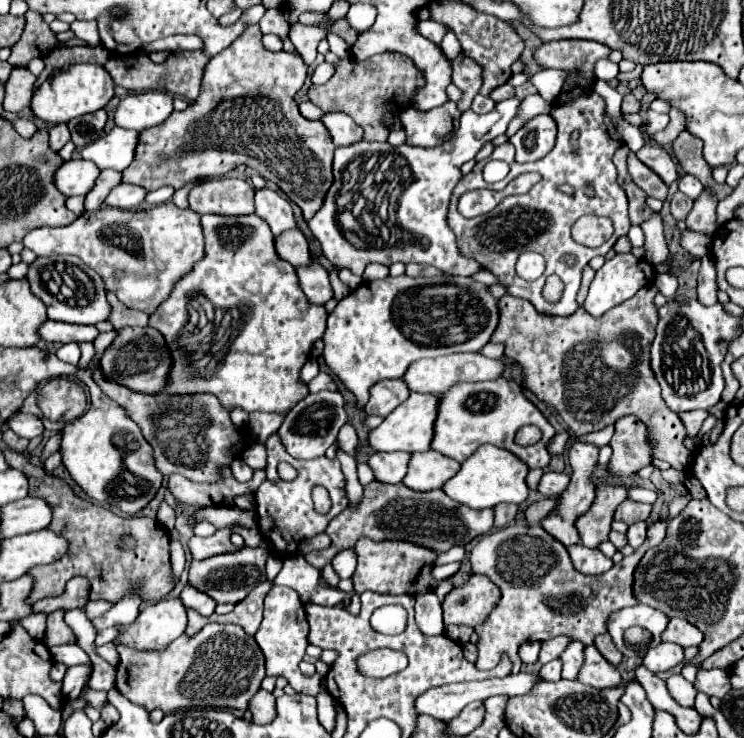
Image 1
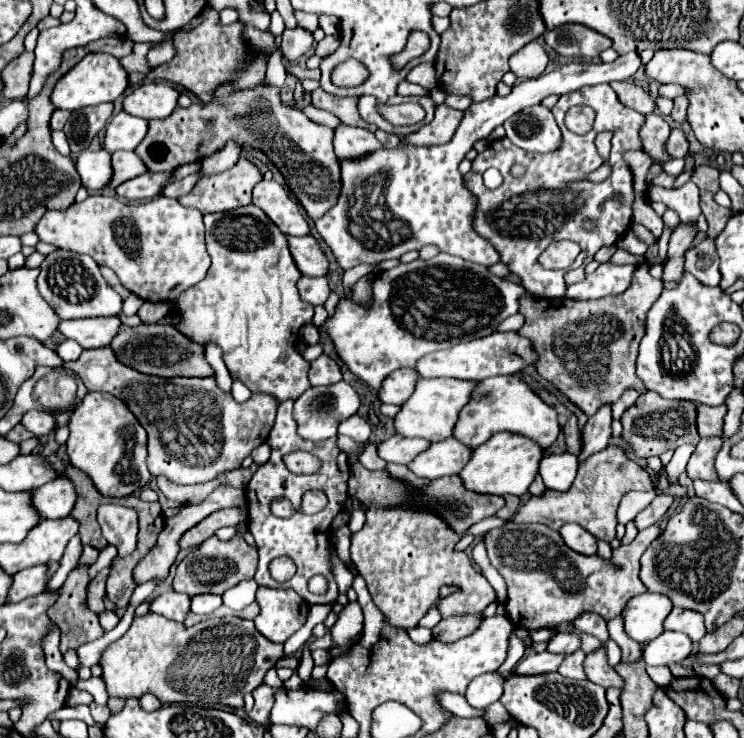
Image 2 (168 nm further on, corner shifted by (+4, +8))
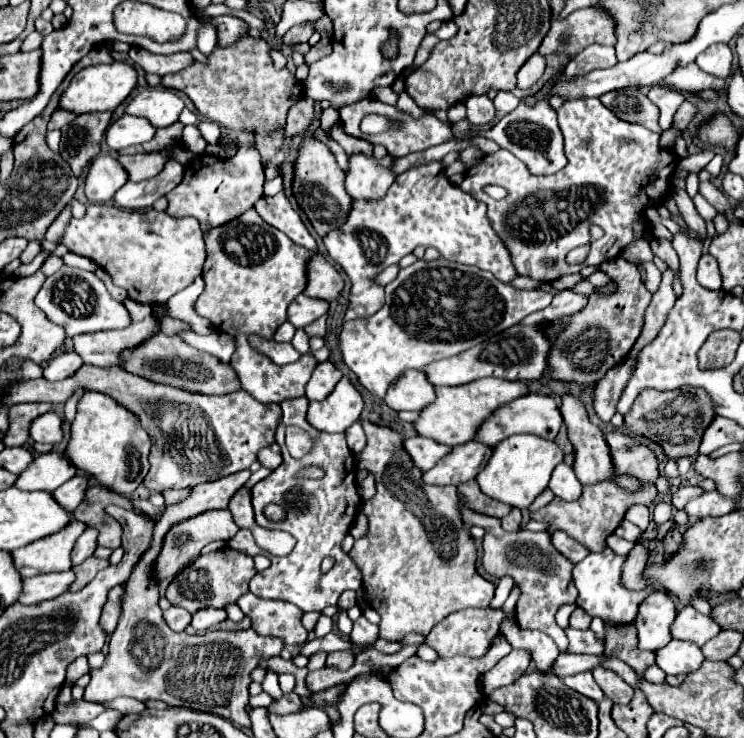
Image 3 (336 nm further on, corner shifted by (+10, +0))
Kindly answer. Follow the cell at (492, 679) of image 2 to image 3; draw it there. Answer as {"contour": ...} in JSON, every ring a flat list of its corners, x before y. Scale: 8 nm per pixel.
{"contour":[[512,650,508,656,504,656,492,670,488,670,482,676,480,682,480,692,490,698,490,694,496,688,508,686,512,684,516,678,520,678,524,674,524,670,530,664,530,654,526,650]]}

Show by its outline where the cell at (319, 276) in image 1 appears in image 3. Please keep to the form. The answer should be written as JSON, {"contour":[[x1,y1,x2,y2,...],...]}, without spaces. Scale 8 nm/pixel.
{"contour":[[300,294,288,306,288,320,296,328,304,328,326,312,328,312,328,302,326,300,312,300,312,298]]}

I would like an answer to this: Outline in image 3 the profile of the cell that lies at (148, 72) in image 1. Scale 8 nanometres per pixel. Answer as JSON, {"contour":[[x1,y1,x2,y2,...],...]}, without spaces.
{"contour":[[244,34,232,46,216,46,206,64,194,62,180,72,164,76,160,84,184,92,204,118,222,128,268,134,286,124,286,112,302,90,300,82,286,68,276,70,272,66,268,52,270,46,262,38,256,40]]}

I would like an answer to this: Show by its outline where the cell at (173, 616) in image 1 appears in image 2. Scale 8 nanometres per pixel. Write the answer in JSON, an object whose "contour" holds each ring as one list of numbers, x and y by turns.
{"contour":[[168,590,168,592,164,592,164,594,160,594,158,598,152,600,150,610,158,612,158,614,170,618,170,620,184,622,186,616,190,614,190,596]]}

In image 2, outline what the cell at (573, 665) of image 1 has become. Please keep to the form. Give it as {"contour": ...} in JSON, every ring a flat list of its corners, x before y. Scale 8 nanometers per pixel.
{"contour":[[578,650,578,652,572,652,566,656,566,660,560,664,558,672,566,678,576,678,576,680,586,680,586,674,584,674,584,652]]}

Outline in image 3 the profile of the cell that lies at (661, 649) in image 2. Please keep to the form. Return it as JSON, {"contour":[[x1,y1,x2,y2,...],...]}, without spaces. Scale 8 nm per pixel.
{"contour":[[670,640,664,648,656,650,656,666,666,674,690,674,700,668,704,656,692,642]]}

